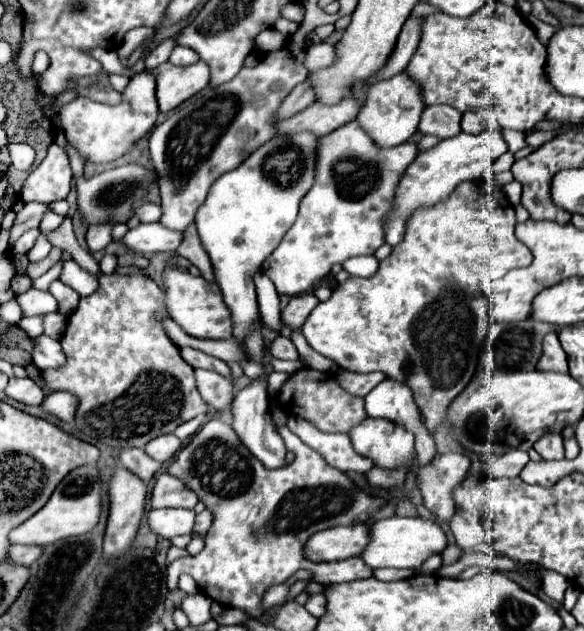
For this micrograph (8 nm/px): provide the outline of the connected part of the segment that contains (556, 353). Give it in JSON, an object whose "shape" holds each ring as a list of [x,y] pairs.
{"shape":[[[548,332],[544,336],[544,352],[538,360],[538,370],[550,370],[550,372],[568,372],[566,354],[562,352],[562,346],[558,342],[556,332]]]}

